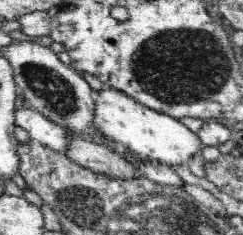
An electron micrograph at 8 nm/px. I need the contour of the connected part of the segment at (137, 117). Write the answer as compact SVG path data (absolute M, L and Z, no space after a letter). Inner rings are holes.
M103 87L94 95L94 126L102 130L108 139L122 143L133 153L158 160L171 167L181 165L186 168L192 155L196 155L204 147L199 135L184 126L178 118L152 110L117 89Z

